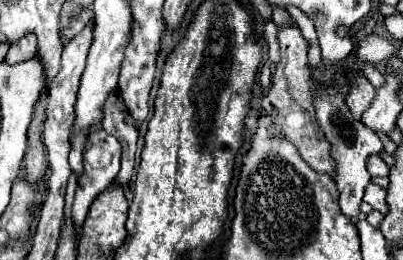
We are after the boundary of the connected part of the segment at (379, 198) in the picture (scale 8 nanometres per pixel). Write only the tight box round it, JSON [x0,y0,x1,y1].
[363,183,387,215]

